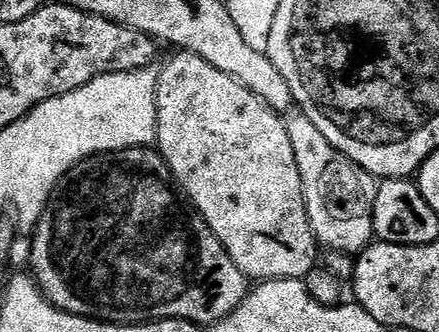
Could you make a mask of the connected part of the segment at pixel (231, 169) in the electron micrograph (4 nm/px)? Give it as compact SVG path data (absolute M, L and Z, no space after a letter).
M186 52L172 55L171 62L158 71L159 83L155 89L157 149L167 161L170 177L185 198L187 193L186 201L193 210L195 205L194 213L209 224L233 264L237 264L248 279L302 279L311 266L317 243L307 215L301 172L297 172L297 156L293 156L286 121L249 88L213 68L213 64L201 60L201 56Z

